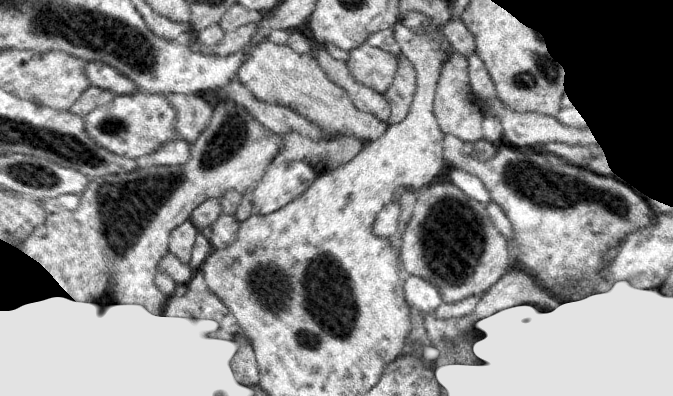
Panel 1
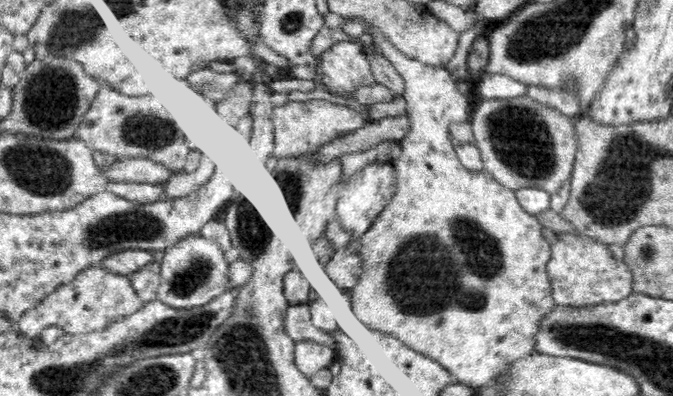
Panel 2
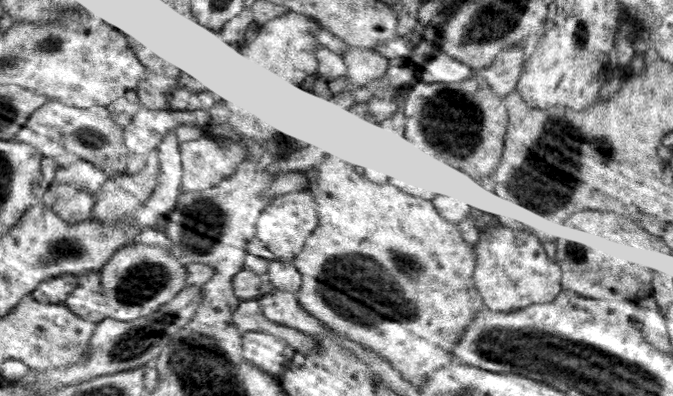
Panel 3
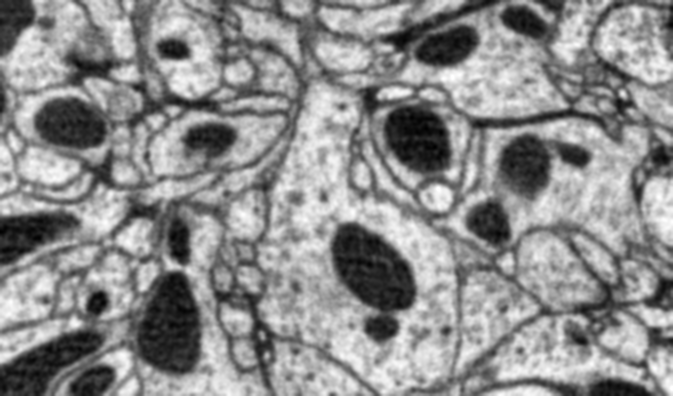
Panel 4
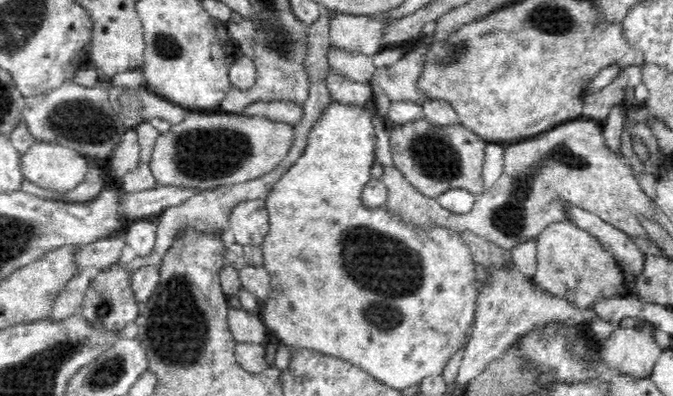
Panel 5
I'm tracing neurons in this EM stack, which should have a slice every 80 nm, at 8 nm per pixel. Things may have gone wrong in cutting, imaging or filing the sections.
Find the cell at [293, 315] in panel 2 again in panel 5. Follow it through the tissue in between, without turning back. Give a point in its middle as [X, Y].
[246, 327]

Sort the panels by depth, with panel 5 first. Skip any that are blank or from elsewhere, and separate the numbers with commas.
5, 4, 1, 2, 3

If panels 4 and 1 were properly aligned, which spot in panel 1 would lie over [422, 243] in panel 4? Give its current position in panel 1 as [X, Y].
[387, 311]

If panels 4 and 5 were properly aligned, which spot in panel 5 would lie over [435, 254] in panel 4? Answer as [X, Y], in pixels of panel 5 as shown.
[446, 240]

